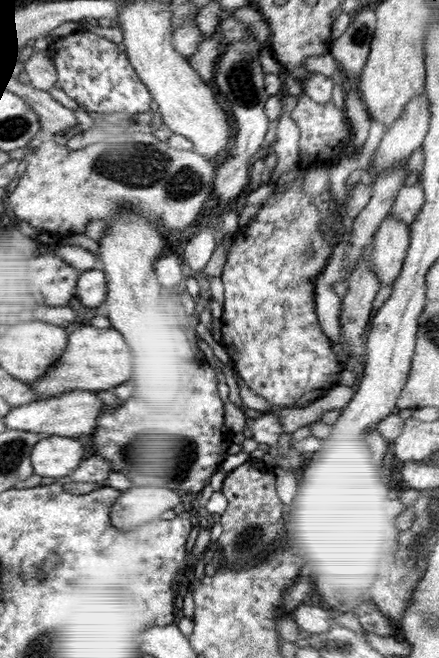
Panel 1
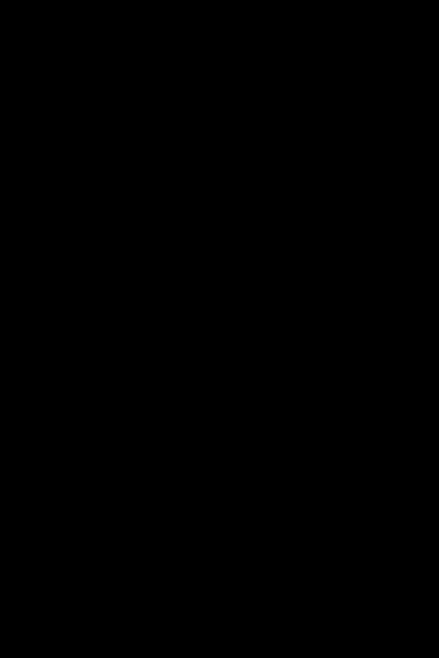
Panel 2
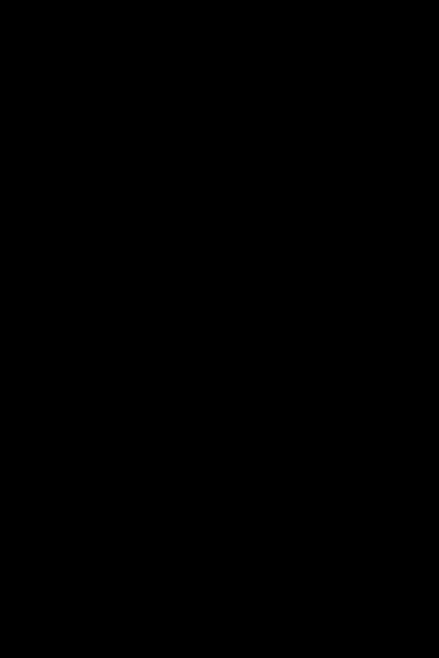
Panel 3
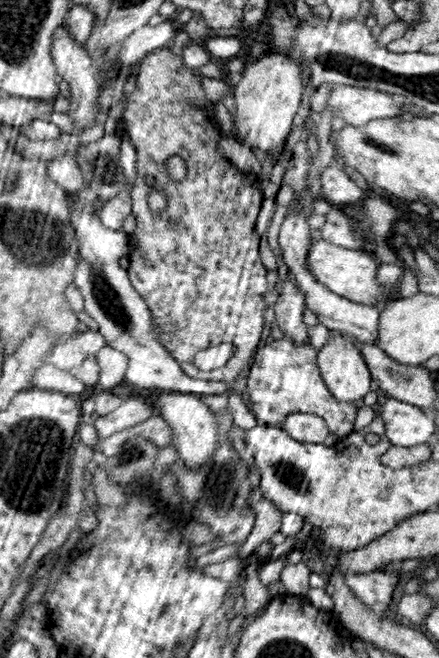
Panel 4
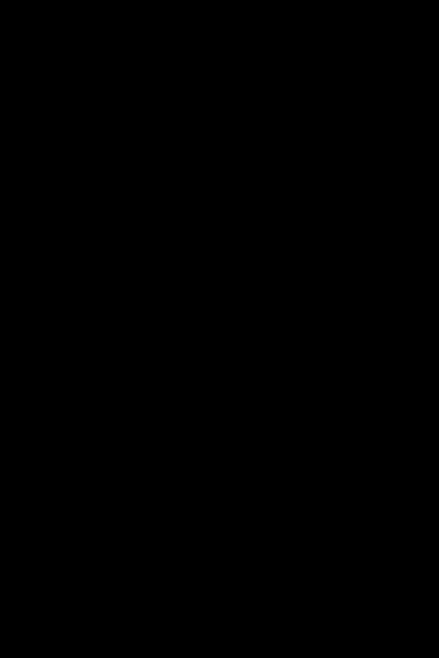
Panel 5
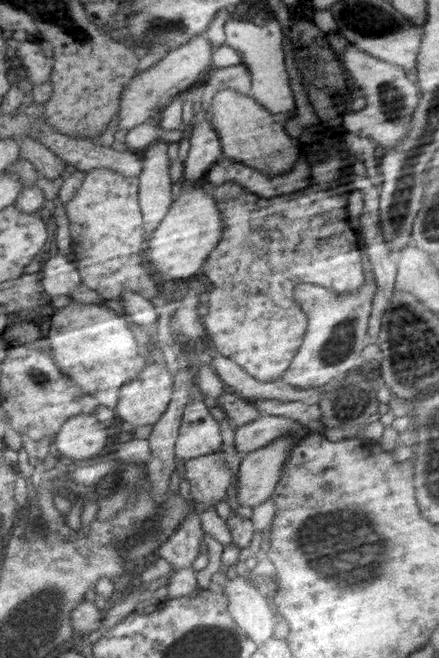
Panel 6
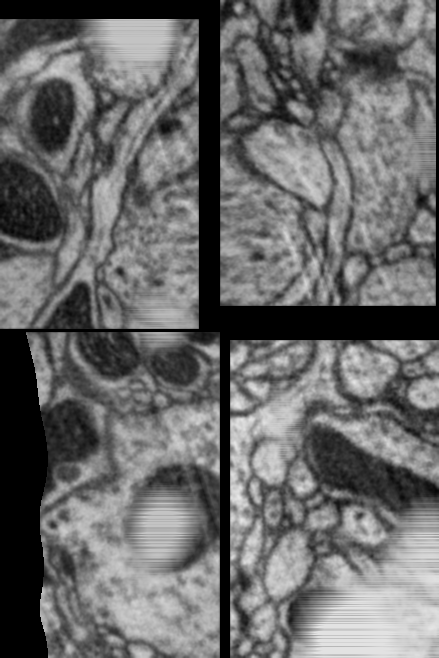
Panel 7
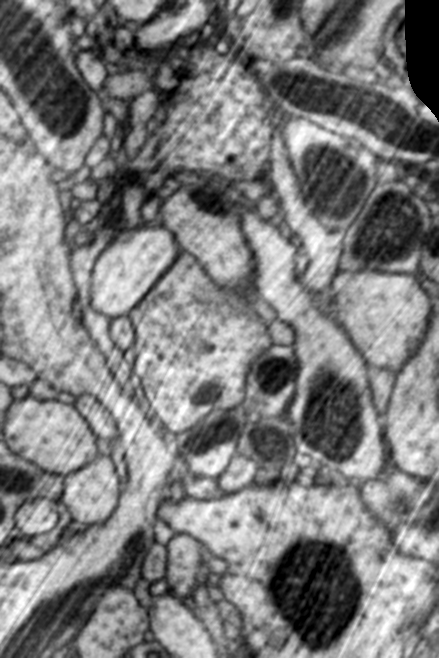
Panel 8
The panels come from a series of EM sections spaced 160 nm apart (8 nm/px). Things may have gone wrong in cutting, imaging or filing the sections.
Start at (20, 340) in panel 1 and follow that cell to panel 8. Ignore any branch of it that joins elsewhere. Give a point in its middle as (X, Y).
(54, 438)

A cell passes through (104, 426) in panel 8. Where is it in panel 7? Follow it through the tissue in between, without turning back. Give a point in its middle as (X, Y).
(356, 267)

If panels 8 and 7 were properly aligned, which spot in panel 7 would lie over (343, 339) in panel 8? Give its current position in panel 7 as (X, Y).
(61, 293)

